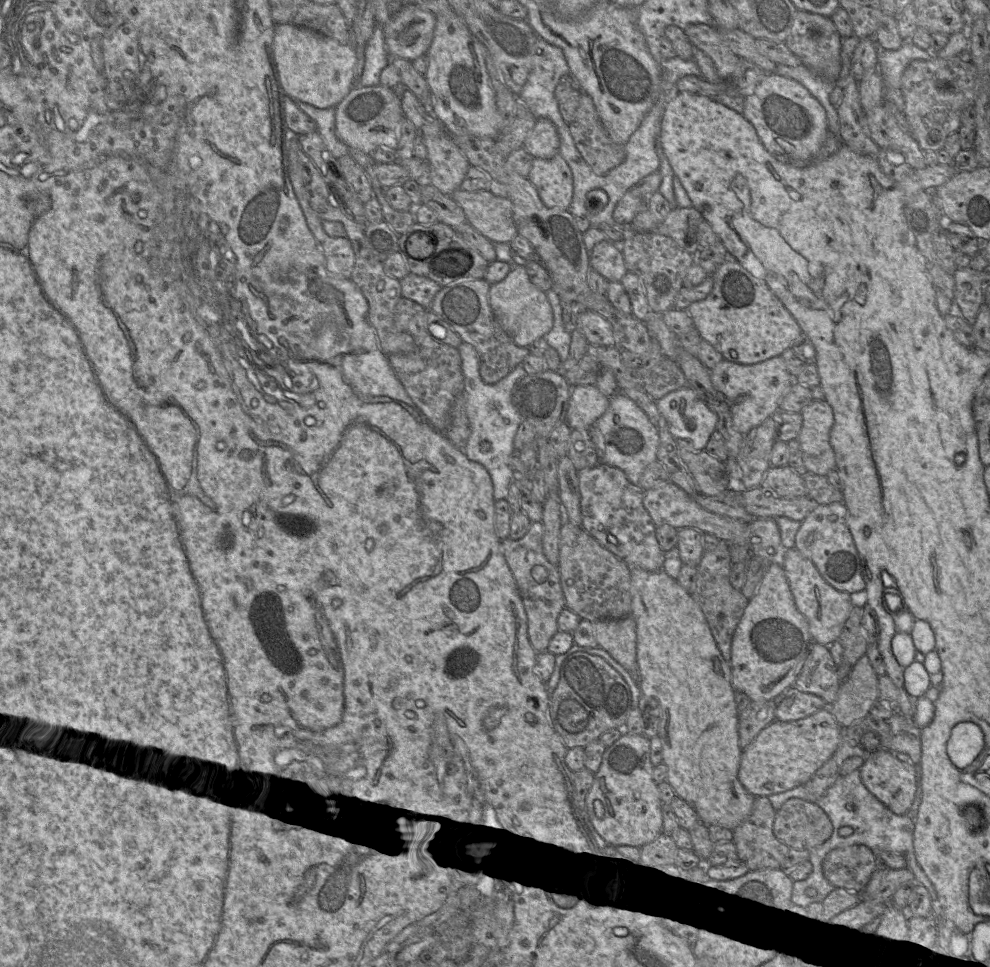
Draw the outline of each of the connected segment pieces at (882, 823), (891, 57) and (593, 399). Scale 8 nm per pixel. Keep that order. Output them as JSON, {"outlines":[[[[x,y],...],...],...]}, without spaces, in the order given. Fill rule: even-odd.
{"outlines":[[[[854,770],[846,776],[840,776],[822,797],[815,797],[811,795],[804,786],[799,786],[786,792],[770,795],[769,801],[777,812],[786,801],[792,798],[803,799],[817,804],[828,815],[833,826],[831,837],[822,845],[813,848],[809,853],[809,862],[813,866],[811,875],[803,881],[794,883],[792,909],[808,912],[815,906],[822,906],[827,896],[835,889],[823,874],[823,860],[833,849],[852,845],[864,845],[871,849],[876,857],[881,851],[891,851],[902,855],[907,862],[907,868],[913,873],[915,879],[925,887],[929,896],[931,895],[933,902],[937,901],[936,892],[915,857],[913,848],[914,821],[907,814],[897,815],[893,813],[871,794],[862,782],[859,770]],[[846,826],[851,827],[853,833],[848,837],[841,837],[839,835],[839,829]],[[809,888],[817,891],[815,898],[807,897],[806,890]]],[[[904,41],[897,50],[879,49],[878,70],[884,82],[884,100],[894,103],[904,112],[904,97],[901,90],[901,76],[906,66],[913,60],[930,60],[935,56],[931,51],[917,47],[911,41]]],[[[579,385],[571,390],[566,423],[572,430],[591,427],[607,410],[610,397],[605,396],[595,385]]]]}

